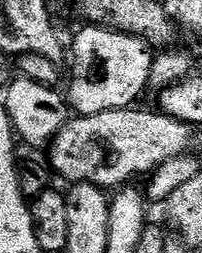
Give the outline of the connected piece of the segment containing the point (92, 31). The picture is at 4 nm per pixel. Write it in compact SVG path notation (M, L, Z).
M99 25L81 26L81 31L70 39L70 63L72 59L72 84L66 90L69 108L77 116L106 113L107 111L123 111L131 108L132 103L143 91L149 90L148 78L154 58L153 48L149 47L137 35L127 35L121 31L111 31L109 27Z

